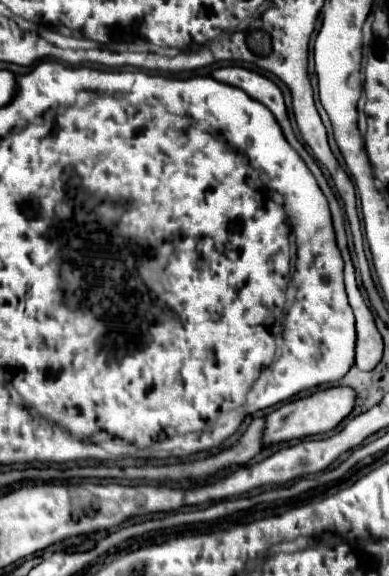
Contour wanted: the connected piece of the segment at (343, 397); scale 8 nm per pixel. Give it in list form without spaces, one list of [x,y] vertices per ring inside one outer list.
[[[350,387],[322,389],[310,397],[290,401],[290,403],[282,405],[280,409],[276,409],[264,417],[262,445],[270,447],[274,443],[282,443],[282,441],[290,441],[290,439],[302,439],[308,435],[332,431],[352,411],[352,405],[354,405],[354,391]]]

